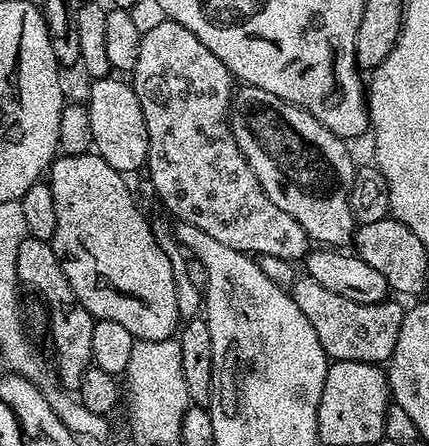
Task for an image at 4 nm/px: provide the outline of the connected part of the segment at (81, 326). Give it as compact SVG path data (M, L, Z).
M26 237L19 245L17 281L22 288L30 287L35 294L41 295L45 302L49 310L49 335L53 338L53 359L57 362L60 386L66 392L76 392L83 381L83 373L93 362L91 337L95 320L92 313L75 297L50 240Z

